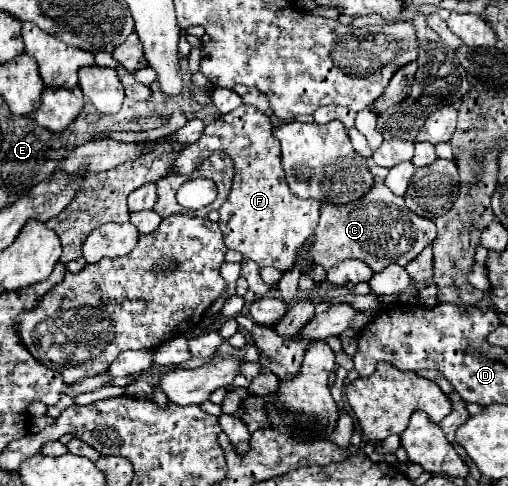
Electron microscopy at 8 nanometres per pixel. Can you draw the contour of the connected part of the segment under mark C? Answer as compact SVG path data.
M376 183L372 191L350 205L336 207L324 203L314 235L316 241L312 243L310 257L324 269L346 259L360 259L370 265L372 271L380 271L390 263L406 267L412 259L416 259L424 247L434 243L436 225L434 221L412 213L404 205L404 199L396 197L384 183Z

